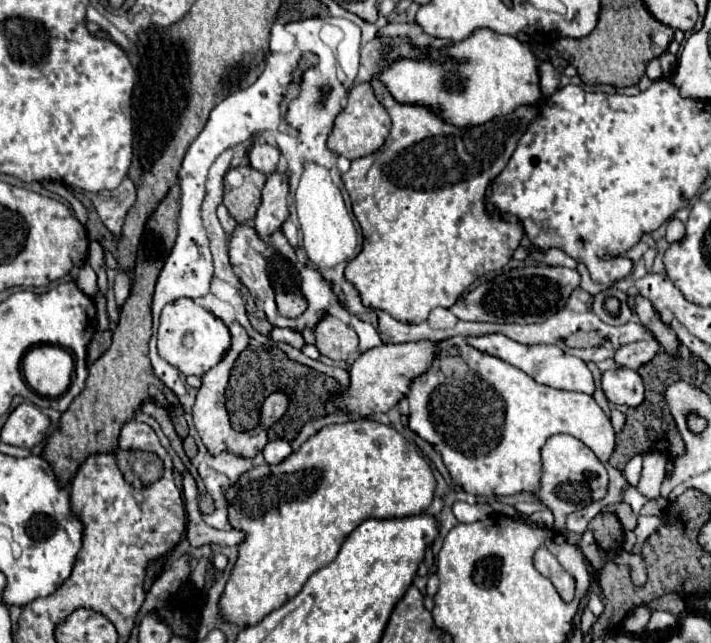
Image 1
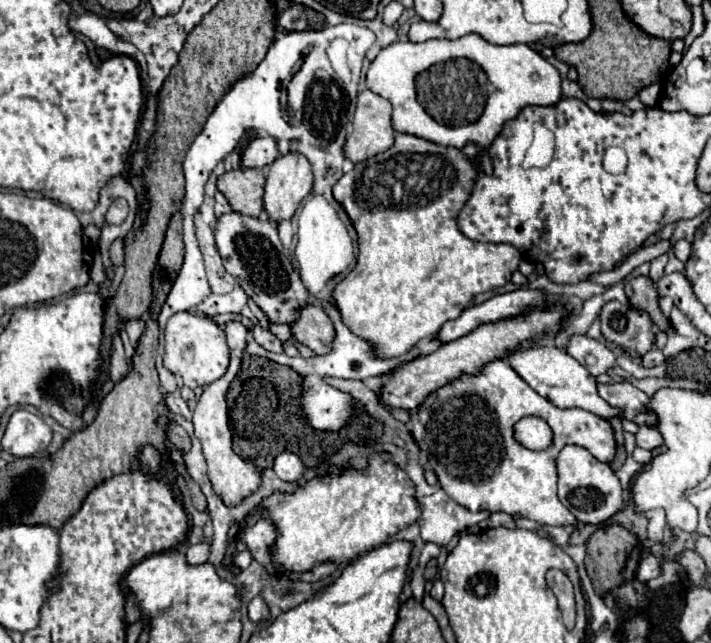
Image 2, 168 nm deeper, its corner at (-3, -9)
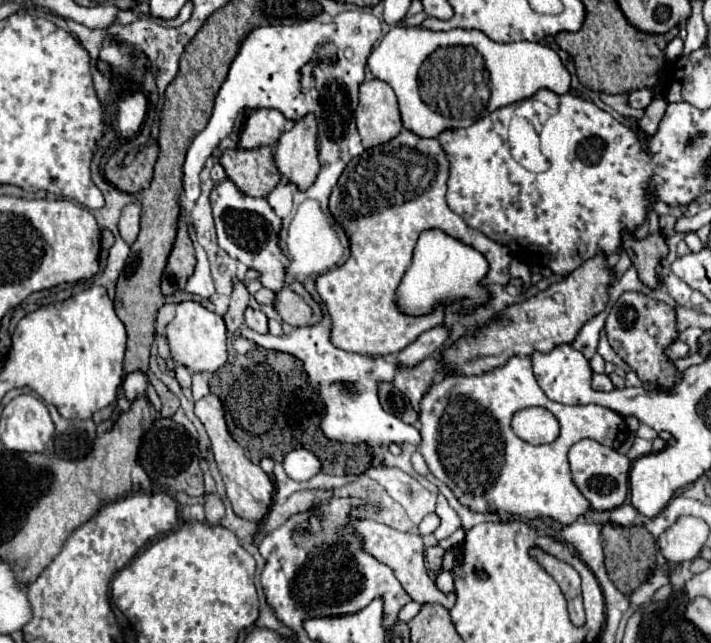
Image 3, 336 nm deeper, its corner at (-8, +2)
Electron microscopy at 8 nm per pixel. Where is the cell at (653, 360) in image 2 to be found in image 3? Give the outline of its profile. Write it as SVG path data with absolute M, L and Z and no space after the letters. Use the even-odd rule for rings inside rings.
M675 341L673 345L667 347L665 353L667 353L667 357L671 357L673 361L675 361L675 359L683 359L683 357L687 357L687 353L689 353L689 345L683 343L683 341Z

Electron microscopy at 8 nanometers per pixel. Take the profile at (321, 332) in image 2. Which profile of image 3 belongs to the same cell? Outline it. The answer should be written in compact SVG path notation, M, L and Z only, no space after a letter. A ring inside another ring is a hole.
M289 281L275 293L275 311L293 327L313 325L321 319L321 309L299 281Z

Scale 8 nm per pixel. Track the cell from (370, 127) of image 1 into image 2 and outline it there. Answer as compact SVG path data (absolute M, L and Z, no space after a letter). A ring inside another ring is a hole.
M372 90L358 94L358 106L352 120L352 134L344 142L344 156L350 162L364 162L394 144L390 122L392 104Z

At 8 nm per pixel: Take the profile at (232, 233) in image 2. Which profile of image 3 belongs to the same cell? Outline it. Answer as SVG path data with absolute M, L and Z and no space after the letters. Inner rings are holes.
M223 179L213 185L209 201L213 209L219 247L225 253L229 253L233 259L239 259L247 267L257 269L261 273L263 287L271 291L279 291L285 285L285 267L289 259L281 253L277 245L281 219L273 213L267 199L245 195L243 191L237 189L237 185L231 179Z

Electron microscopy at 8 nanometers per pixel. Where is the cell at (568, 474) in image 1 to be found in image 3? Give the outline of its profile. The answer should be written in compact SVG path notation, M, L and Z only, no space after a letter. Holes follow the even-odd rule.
M581 439L569 449L569 463L579 491L587 497L593 509L607 511L619 507L625 501L629 491L629 471L631 471L631 461L627 455L621 455L615 449L605 447L593 439Z

